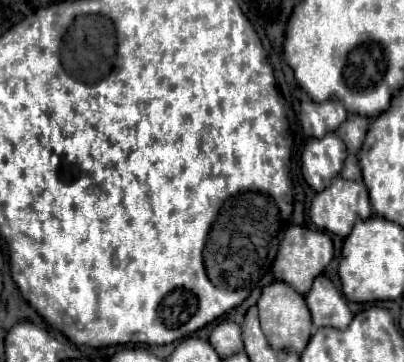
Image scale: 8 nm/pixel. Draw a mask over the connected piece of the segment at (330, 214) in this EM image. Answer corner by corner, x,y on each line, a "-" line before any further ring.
334,177
332,183
312,199
310,205
312,223
340,237
350,235
356,219
368,219
370,215
372,205
364,183
346,181
342,177

